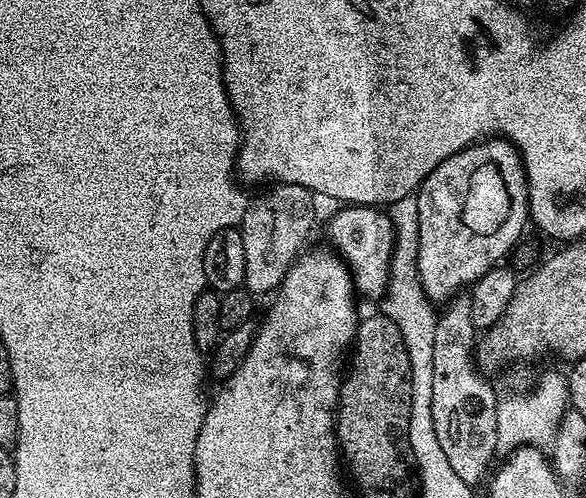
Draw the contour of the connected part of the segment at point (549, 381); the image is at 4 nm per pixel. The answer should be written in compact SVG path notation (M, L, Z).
M546 371L538 384L523 395L499 398L496 421L498 425L498 446L509 453L515 447L549 448L554 442L558 427L567 418L570 407L570 384L567 376L558 371Z

